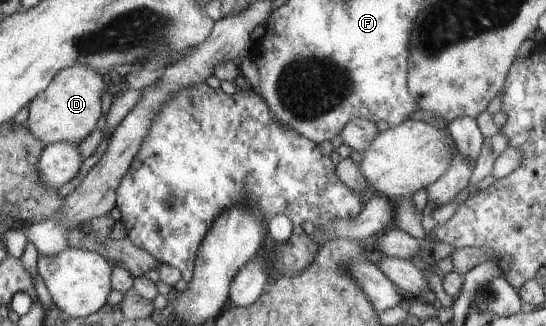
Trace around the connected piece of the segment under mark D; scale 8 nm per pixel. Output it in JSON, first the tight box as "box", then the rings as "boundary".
{"box":[25,65,106,145],"boundary":[[[90,65],[66,67],[55,76],[55,80],[43,93],[29,104],[29,116],[25,125],[48,145],[66,141],[77,145],[97,130],[102,118],[102,97],[106,90],[104,78]]]}

